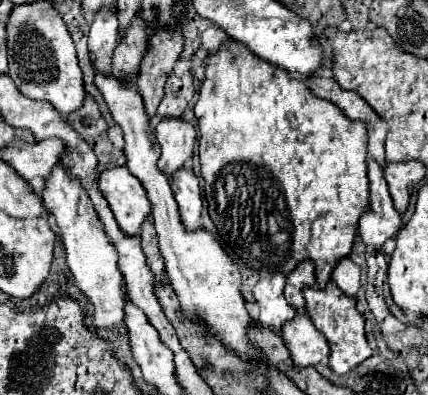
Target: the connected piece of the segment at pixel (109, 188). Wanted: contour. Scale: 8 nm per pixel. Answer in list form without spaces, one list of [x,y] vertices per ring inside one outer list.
[[[115,166],[101,172],[97,184],[123,232],[137,236],[143,220],[151,212],[151,204],[141,182],[125,166]]]

